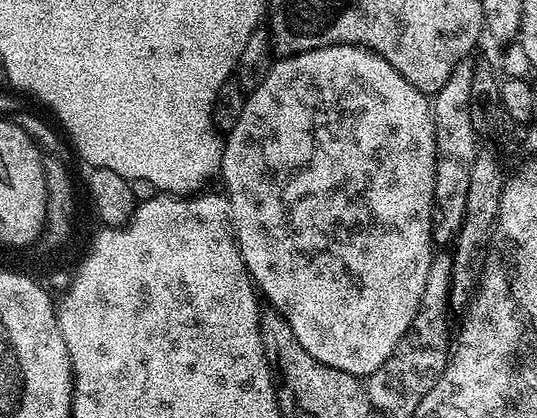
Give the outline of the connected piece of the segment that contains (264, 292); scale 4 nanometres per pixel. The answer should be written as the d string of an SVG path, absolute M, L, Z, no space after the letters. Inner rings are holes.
M335 44L277 59L259 86L247 93L238 122L226 133L220 163L219 179L224 180L222 191L230 202L232 229L257 293L265 301L268 299L267 303L274 311L290 322L290 330L294 330L294 338L302 342L302 350L318 358L318 362L357 378L370 377L382 362L386 362L386 358L390 358L406 330L410 330L414 314L418 314L418 306L422 302L422 290L426 290L426 274L430 274L434 255L431 232L434 172L435 136L430 122L429 97L410 86L398 70L369 48Z

